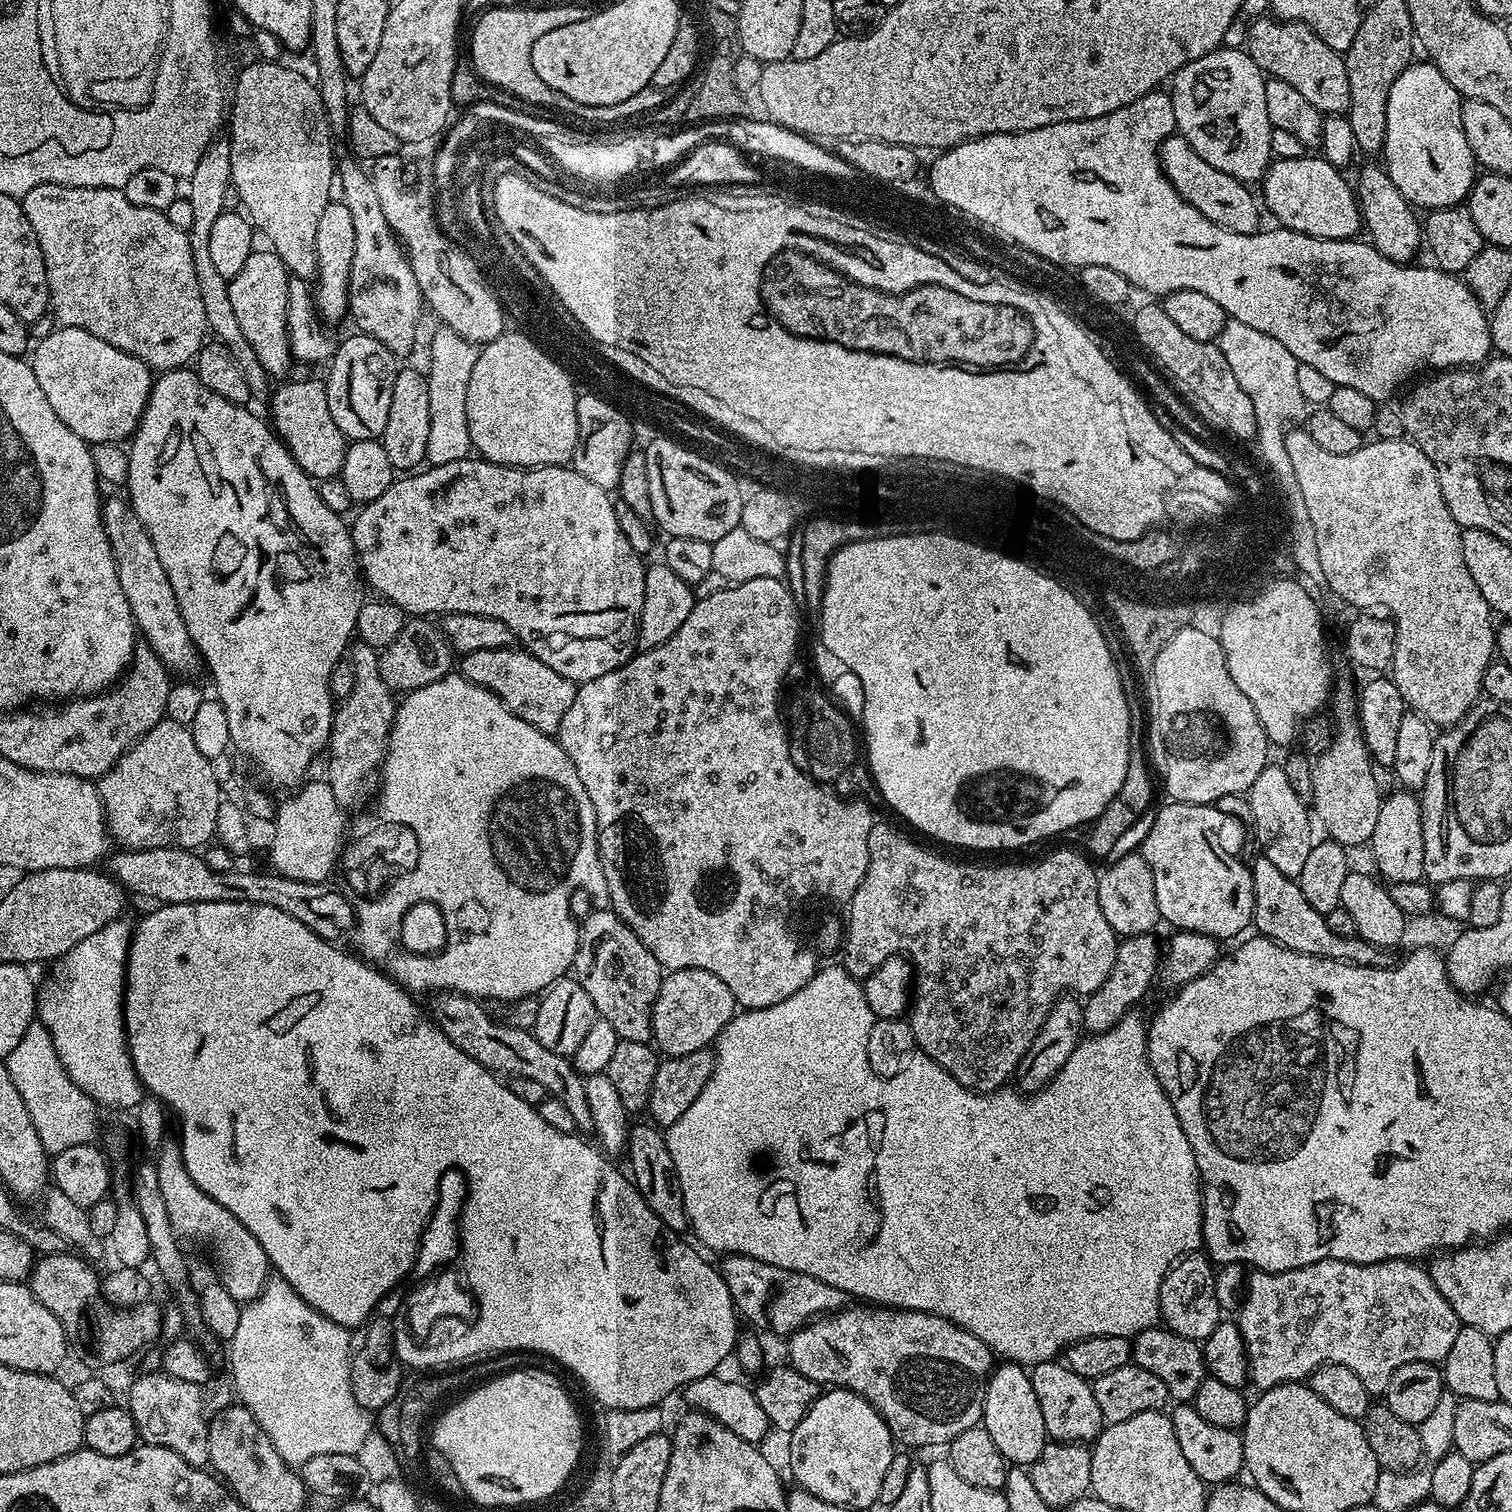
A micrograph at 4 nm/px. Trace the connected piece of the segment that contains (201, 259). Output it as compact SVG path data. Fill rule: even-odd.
M217 135L216 139L210 142L210 146L202 154L198 162L198 170L186 184L186 199L190 202L190 207L194 210L194 226L190 226L188 231L188 241L190 242L190 254L194 254L194 274L198 274L198 290L202 293L202 306L206 306L206 322L208 332L211 333L219 343L230 350L234 362L238 362L238 370L246 378L246 386L250 386L253 397L258 401L267 401L270 396L270 377L266 370L262 370L262 362L258 362L258 354L254 354L254 346L246 342L246 334L242 334L242 329L238 326L238 318L234 315L234 309L230 303L230 290L226 278L218 274L218 269L214 267L214 262L210 259L210 229L214 227L214 222L226 211L224 204L230 200L230 189L232 188L232 175L230 174L230 142L227 135Z

